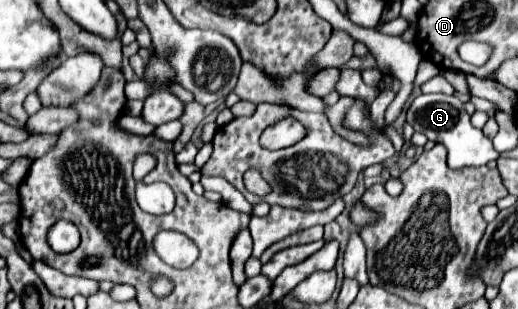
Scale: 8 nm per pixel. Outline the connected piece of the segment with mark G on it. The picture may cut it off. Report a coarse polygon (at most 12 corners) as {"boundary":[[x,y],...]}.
{"boundary":[[417,96],[407,122],[447,146],[449,168],[499,158],[457,96]]}

